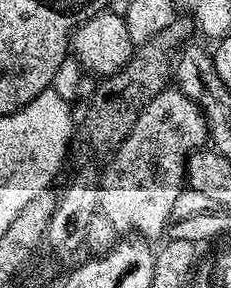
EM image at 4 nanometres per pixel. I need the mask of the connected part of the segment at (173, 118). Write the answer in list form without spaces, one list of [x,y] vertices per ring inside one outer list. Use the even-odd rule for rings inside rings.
[[[167,88],[143,108],[135,128],[108,159],[109,167],[100,175],[100,213],[111,220],[121,236],[157,238],[169,228],[175,200],[186,189],[185,165],[194,150],[210,141],[205,111],[179,88]]]

